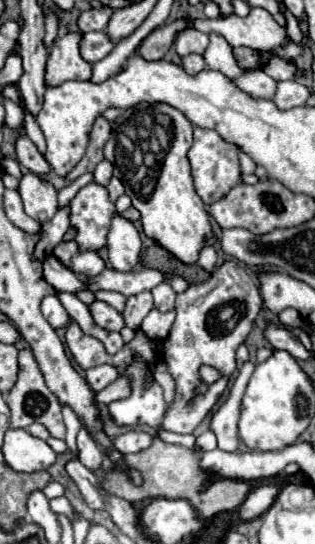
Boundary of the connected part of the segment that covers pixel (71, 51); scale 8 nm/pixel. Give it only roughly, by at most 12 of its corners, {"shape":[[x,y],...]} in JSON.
{"shape":[[75,31],[55,41],[47,59],[47,85],[91,79]]}

